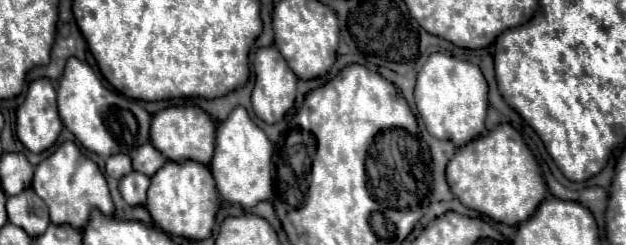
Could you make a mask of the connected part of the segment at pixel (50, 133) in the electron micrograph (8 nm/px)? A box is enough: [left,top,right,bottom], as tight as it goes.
[17,79,63,153]

